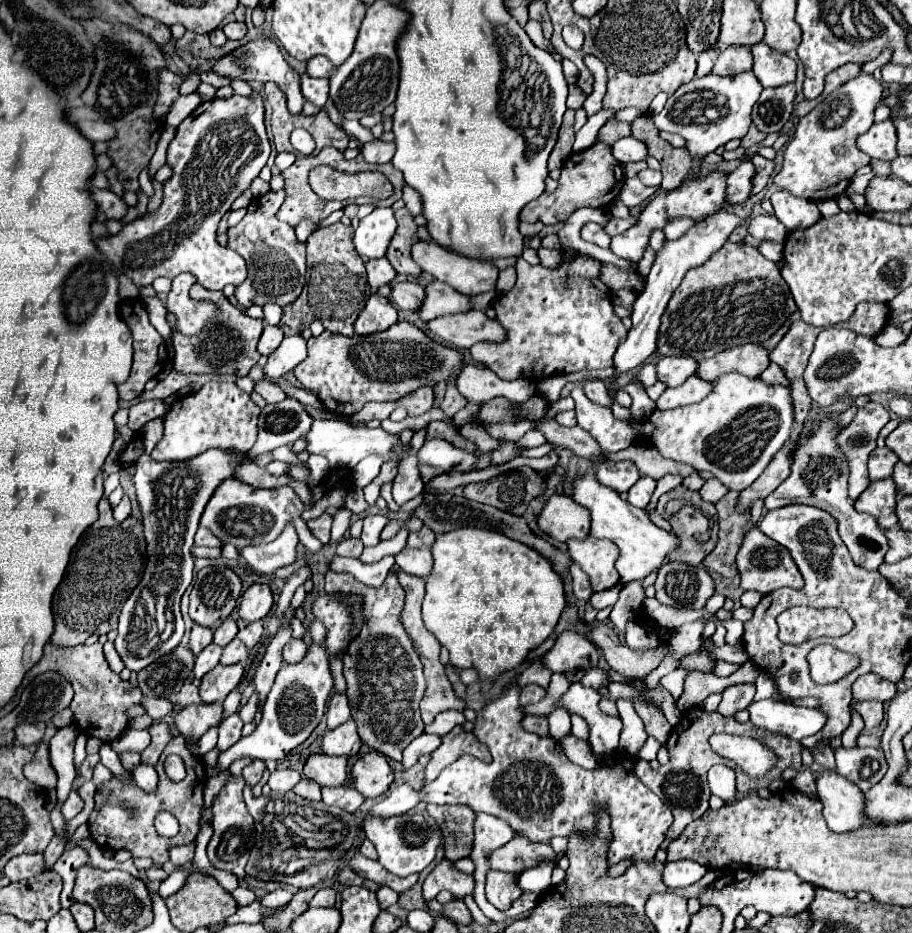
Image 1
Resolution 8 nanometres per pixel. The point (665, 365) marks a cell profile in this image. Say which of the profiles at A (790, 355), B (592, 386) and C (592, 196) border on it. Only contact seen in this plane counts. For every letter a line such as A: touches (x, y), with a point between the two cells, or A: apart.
A: apart
B: apart
C: apart

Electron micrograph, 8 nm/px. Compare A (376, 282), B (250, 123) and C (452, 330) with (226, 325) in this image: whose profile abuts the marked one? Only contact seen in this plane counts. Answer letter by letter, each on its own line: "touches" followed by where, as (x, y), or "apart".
A: apart
B: touches (206, 288)
C: apart

